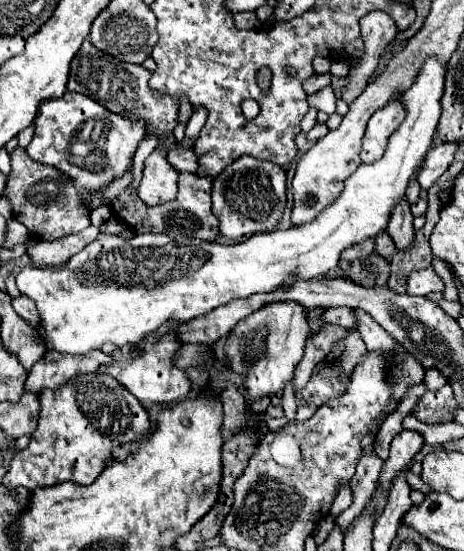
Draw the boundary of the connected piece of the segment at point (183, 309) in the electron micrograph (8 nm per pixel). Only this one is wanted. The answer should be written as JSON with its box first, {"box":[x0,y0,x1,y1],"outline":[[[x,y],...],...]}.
{"box":[17,59,445,355],"outline":[[[427,59],[421,73],[417,75],[415,83],[403,93],[403,103],[407,107],[407,117],[405,121],[401,123],[401,127],[397,129],[397,133],[393,133],[393,137],[389,139],[389,145],[385,149],[385,155],[381,157],[381,161],[375,161],[375,163],[363,163],[359,165],[359,169],[345,181],[345,187],[341,191],[339,197],[335,197],[335,201],[321,213],[315,217],[315,221],[307,223],[307,225],[301,225],[301,227],[291,227],[287,231],[269,231],[269,233],[259,233],[259,235],[253,235],[249,237],[247,241],[243,243],[237,243],[237,245],[219,245],[219,243],[205,243],[205,241],[197,241],[197,239],[187,239],[187,237],[169,237],[169,235],[133,235],[131,239],[121,239],[117,235],[99,235],[93,243],[89,243],[83,251],[79,251],[73,259],[69,259],[65,265],[59,265],[59,267],[35,267],[35,265],[29,265],[25,267],[19,275],[17,275],[17,287],[23,295],[31,297],[39,309],[39,315],[41,315],[41,327],[37,329],[39,337],[43,339],[43,343],[53,349],[53,351],[59,351],[59,353],[71,353],[71,355],[81,355],[81,353],[87,353],[89,349],[101,349],[101,345],[105,343],[113,343],[115,347],[123,347],[123,345],[137,345],[141,343],[149,333],[155,333],[161,325],[169,323],[169,321],[191,321],[195,317],[201,317],[209,311],[213,311],[215,307],[219,305],[225,305],[233,299],[245,299],[249,295],[255,295],[255,293],[271,293],[275,289],[279,289],[281,285],[285,285],[287,281],[293,281],[297,277],[317,277],[317,275],[323,275],[323,273],[329,273],[329,271],[335,271],[337,269],[337,263],[339,263],[339,255],[343,249],[351,247],[351,245],[357,245],[365,239],[371,239],[375,237],[381,229],[387,227],[389,223],[389,213],[393,209],[393,205],[397,205],[397,201],[403,197],[407,185],[409,185],[409,179],[411,175],[415,173],[415,169],[419,167],[423,155],[429,151],[431,147],[431,141],[433,141],[433,135],[437,131],[437,121],[441,117],[441,95],[443,95],[443,81],[445,81],[445,65],[441,65],[437,59]]]}

